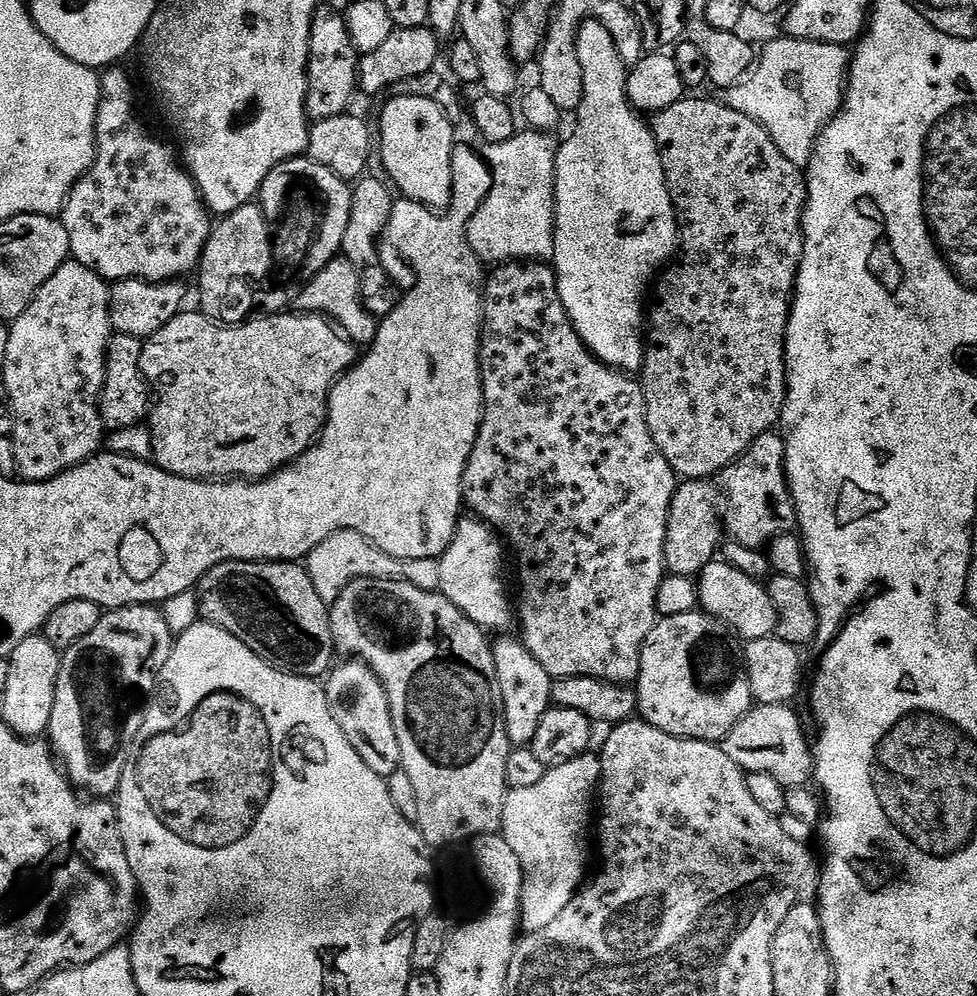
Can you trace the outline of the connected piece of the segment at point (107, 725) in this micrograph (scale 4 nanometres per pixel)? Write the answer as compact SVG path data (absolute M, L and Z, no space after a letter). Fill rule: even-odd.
M131 604L105 611L98 626L94 626L94 630L90 630L82 642L74 642L74 646L63 649L46 740L64 775L89 797L115 797L124 767L128 765L128 753L134 738L144 725L144 713L150 700L148 688L157 687L159 674L170 658L173 643L172 631L166 626L163 611L159 607Z

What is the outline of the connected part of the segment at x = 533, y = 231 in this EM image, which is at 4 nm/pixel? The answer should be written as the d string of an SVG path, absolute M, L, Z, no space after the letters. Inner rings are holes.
M520 130L506 142L489 144L482 155L492 172L490 194L468 223L468 245L481 263L546 262L553 256L556 229L556 149L558 140L547 131Z

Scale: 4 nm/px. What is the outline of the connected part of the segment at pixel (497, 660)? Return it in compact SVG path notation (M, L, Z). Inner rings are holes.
M519 639L500 640L492 644L494 666L498 670L498 686L502 690L504 703L504 721L508 731L508 740L514 746L531 745L535 734L538 733L539 723L552 704L553 677L530 654L530 650Z

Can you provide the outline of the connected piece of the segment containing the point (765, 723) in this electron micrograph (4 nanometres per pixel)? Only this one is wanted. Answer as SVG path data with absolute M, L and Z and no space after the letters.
M756 704L724 736L726 758L746 774L770 774L786 790L805 787L814 776L814 748L794 709L786 704Z

